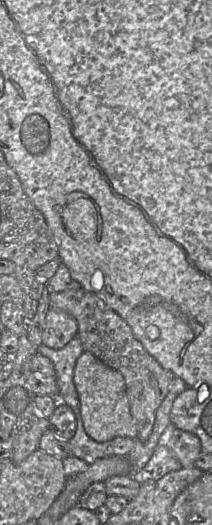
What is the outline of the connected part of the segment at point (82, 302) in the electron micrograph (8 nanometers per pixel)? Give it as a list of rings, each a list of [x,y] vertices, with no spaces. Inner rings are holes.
[[[84,289],[66,290],[63,292],[51,291],[49,300],[50,308],[65,311],[77,320],[77,336],[81,340],[83,350],[91,352],[105,365],[122,374],[126,384],[126,394],[129,399],[130,411],[137,425],[137,438],[142,442],[147,441],[153,430],[156,411],[167,396],[170,383],[175,375],[171,371],[164,369],[158,361],[147,352],[142,343],[135,338],[129,325],[95,294],[87,292]]]

